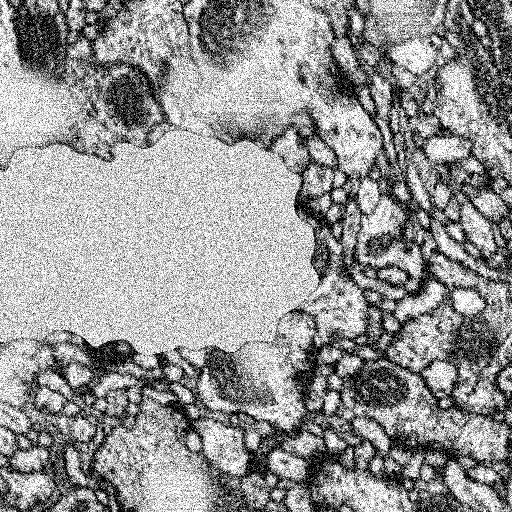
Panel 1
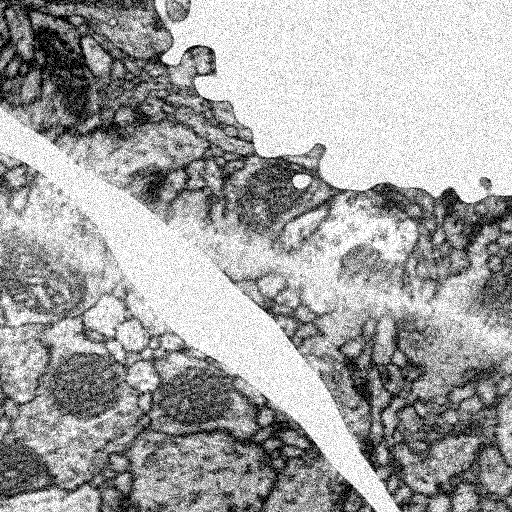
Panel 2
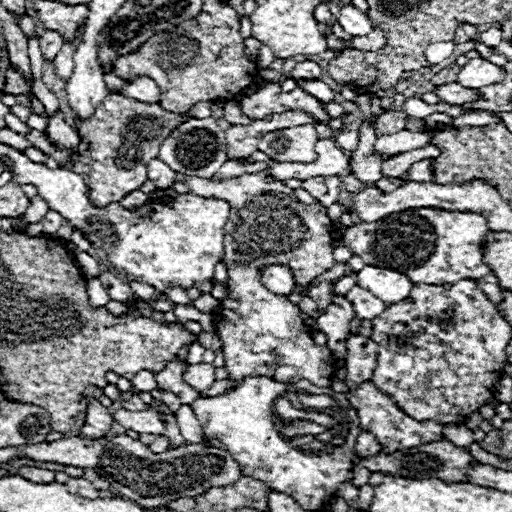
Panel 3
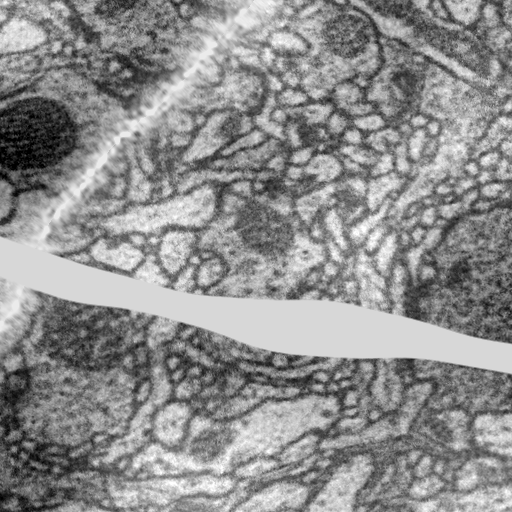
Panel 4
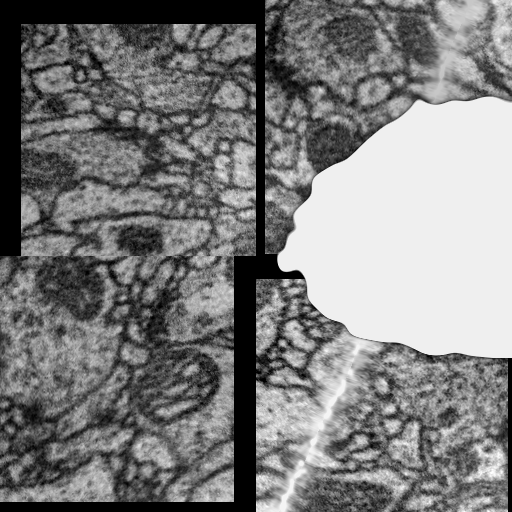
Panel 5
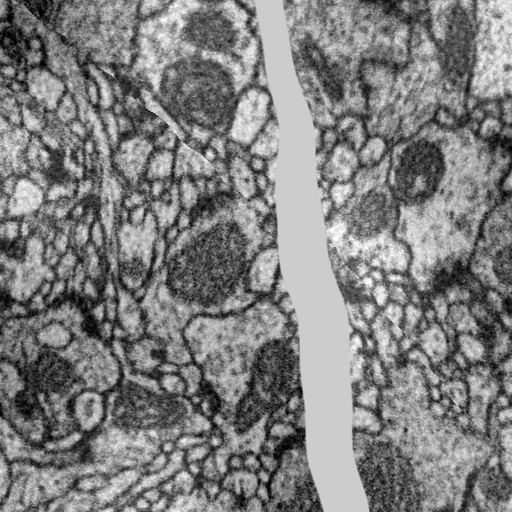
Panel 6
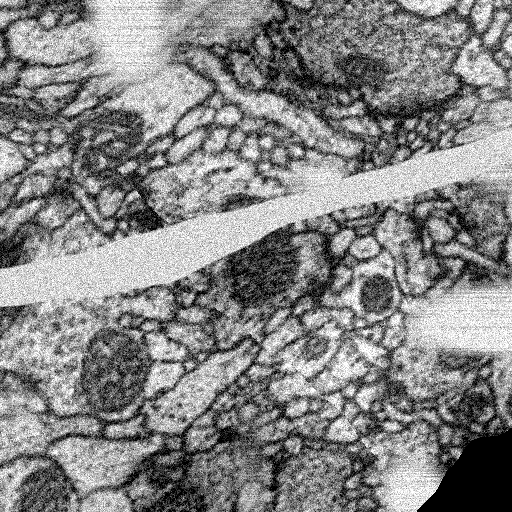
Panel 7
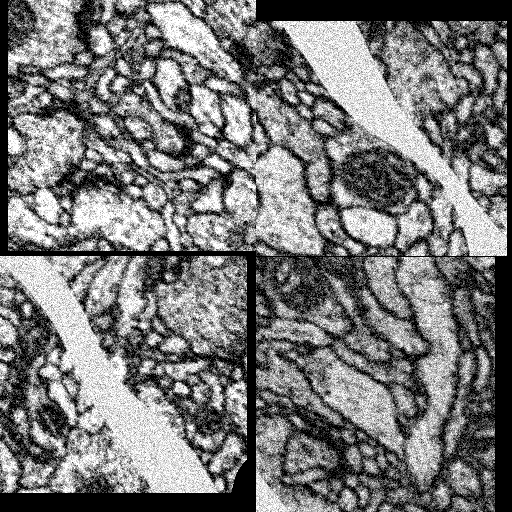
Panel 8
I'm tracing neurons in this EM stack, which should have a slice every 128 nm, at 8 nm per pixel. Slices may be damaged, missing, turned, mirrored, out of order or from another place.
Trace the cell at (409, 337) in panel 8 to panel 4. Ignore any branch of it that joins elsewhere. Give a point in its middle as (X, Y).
(288, 493)

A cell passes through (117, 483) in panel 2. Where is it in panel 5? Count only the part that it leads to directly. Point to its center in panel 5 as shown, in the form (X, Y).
(144, 447)

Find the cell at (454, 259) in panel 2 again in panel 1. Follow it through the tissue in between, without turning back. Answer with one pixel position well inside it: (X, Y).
(284, 465)

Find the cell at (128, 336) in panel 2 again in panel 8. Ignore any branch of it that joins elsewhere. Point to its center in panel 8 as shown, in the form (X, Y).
(415, 223)

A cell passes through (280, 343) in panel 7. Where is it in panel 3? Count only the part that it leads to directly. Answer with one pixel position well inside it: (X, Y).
(316, 187)

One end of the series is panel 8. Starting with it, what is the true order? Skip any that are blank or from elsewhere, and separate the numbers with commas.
8, 4, 7, 5, 3, 6, 1, 2

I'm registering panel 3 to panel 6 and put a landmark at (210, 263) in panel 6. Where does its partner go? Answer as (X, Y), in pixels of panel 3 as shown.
(274, 221)

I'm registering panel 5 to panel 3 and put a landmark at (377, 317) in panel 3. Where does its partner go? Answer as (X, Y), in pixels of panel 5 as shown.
(113, 286)

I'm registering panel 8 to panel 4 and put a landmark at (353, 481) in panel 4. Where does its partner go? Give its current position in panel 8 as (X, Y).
(449, 350)

